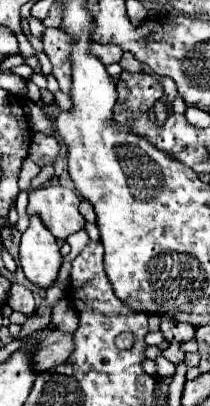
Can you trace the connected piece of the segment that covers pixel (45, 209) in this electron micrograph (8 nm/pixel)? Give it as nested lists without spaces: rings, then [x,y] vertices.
[[[48,185],[42,189],[30,191],[28,213],[38,213],[44,225],[60,241],[66,241],[68,235],[84,229],[86,219],[80,213],[80,195],[74,189],[62,185]]]

